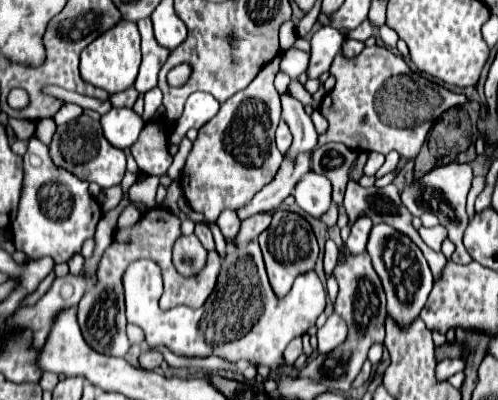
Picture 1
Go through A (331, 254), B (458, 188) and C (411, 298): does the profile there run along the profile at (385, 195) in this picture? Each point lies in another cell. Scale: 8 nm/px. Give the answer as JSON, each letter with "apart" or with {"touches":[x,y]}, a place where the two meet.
{"A":"apart","B":{"touches":[406,206]},"C":{"touches":[413,242]}}

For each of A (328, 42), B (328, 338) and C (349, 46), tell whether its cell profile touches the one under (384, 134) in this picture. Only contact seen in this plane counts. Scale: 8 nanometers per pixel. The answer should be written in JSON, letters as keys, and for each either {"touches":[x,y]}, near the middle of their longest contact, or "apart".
{"A":{"touches":[332,60]},"B":"apart","C":{"touches":[352,57]}}

